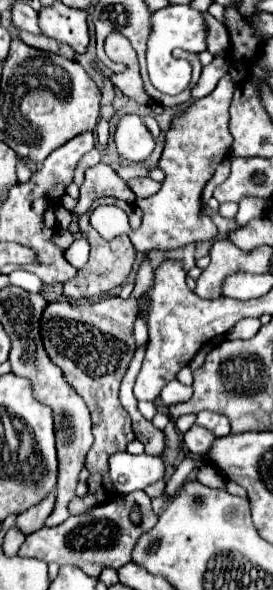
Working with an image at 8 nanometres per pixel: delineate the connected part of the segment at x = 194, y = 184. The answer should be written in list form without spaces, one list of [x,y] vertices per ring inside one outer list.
[[[225,74],[209,96],[195,100],[187,110],[173,118],[158,162],[159,168],[165,172],[165,180],[155,196],[143,200],[137,198],[135,202],[143,212],[143,222],[137,230],[129,230],[127,234],[137,252],[149,254],[151,250],[175,250],[189,242],[211,240],[217,234],[215,224],[203,212],[201,194],[233,142],[229,132],[229,106],[235,86],[237,82],[231,74]]]

